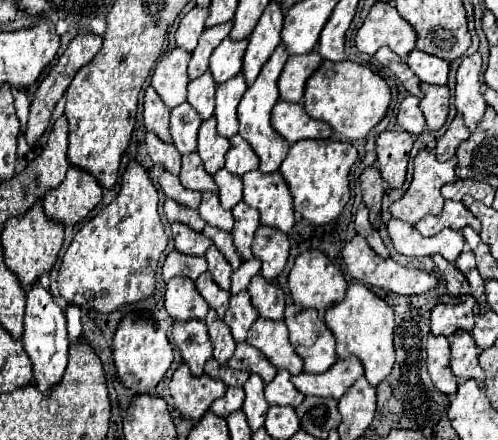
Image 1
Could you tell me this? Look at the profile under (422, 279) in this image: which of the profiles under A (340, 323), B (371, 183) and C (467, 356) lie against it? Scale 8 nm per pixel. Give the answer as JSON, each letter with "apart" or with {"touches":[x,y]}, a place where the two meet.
{"A":{"touches":[359,281]},"B":{"touches":[368,213]},"C":"apart"}

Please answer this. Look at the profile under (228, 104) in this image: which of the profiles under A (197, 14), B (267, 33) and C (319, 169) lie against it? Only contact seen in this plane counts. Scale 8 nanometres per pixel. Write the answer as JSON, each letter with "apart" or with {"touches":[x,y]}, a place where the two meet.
{"A":"apart","B":{"touches":[245,78]},"C":"apart"}

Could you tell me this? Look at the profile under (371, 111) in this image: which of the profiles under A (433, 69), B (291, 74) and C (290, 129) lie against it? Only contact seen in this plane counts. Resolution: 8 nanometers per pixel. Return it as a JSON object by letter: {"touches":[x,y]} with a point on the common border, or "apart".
{"A":"apart","B":{"touches":[307,81]},"C":{"touches":[315,118]}}

